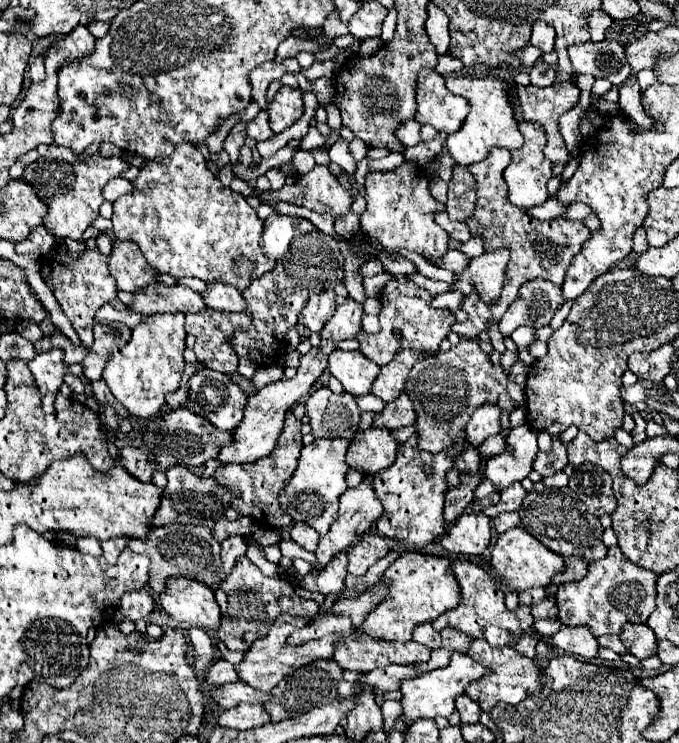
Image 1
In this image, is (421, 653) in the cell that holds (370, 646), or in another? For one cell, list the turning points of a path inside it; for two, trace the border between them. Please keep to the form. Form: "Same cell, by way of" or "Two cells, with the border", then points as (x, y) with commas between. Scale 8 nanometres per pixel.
Same cell, by way of (391, 655)

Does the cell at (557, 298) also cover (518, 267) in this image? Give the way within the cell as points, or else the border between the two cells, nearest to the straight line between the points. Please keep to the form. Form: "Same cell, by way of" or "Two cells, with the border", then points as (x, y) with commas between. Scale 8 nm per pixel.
Two cells, with the border (498, 323), (508, 310), (508, 307), (518, 298), (520, 287), (525, 282), (544, 278), (549, 279), (549, 282), (557, 286), (562, 286)

